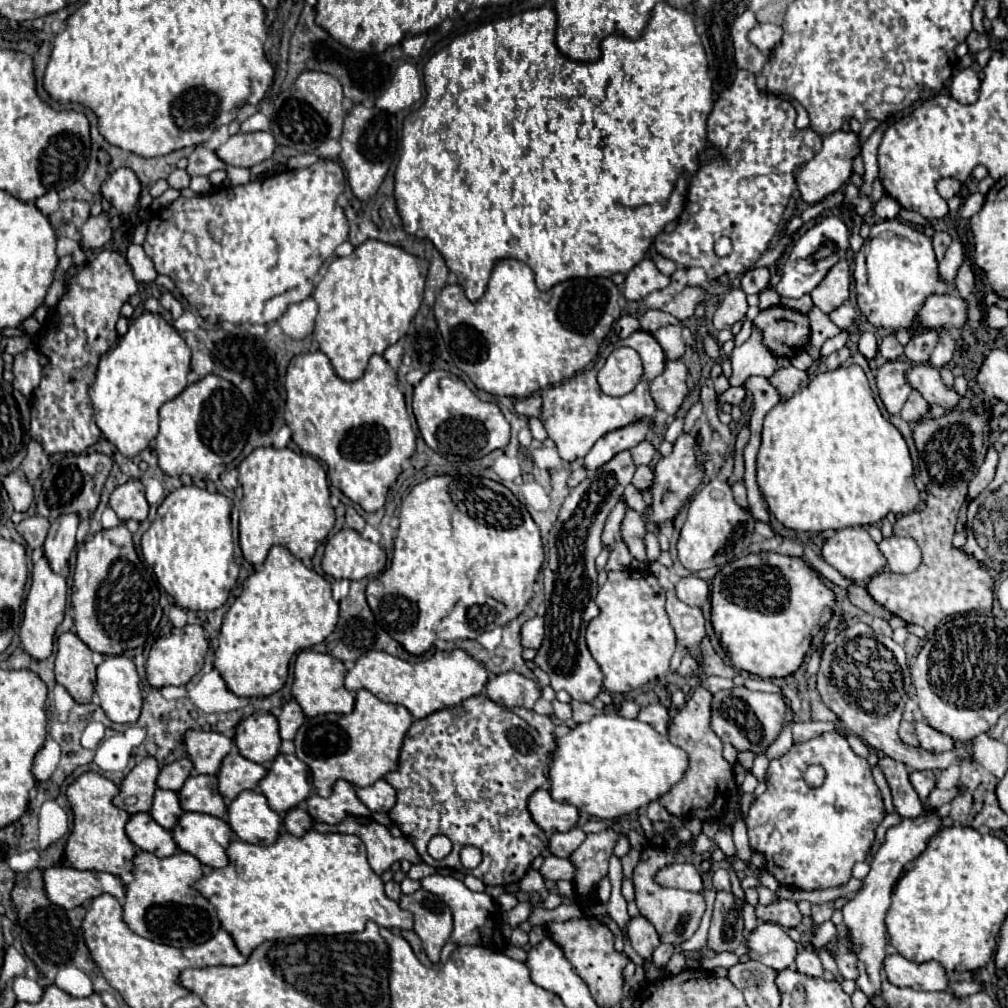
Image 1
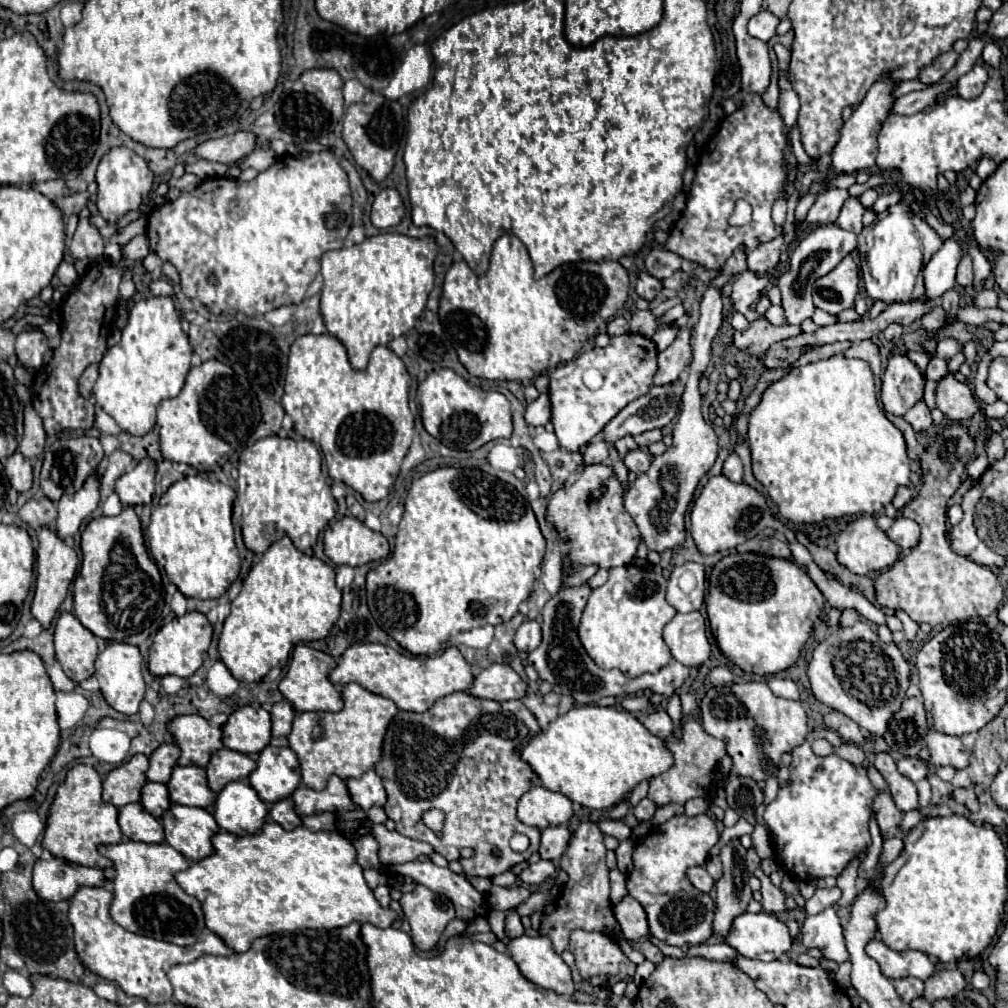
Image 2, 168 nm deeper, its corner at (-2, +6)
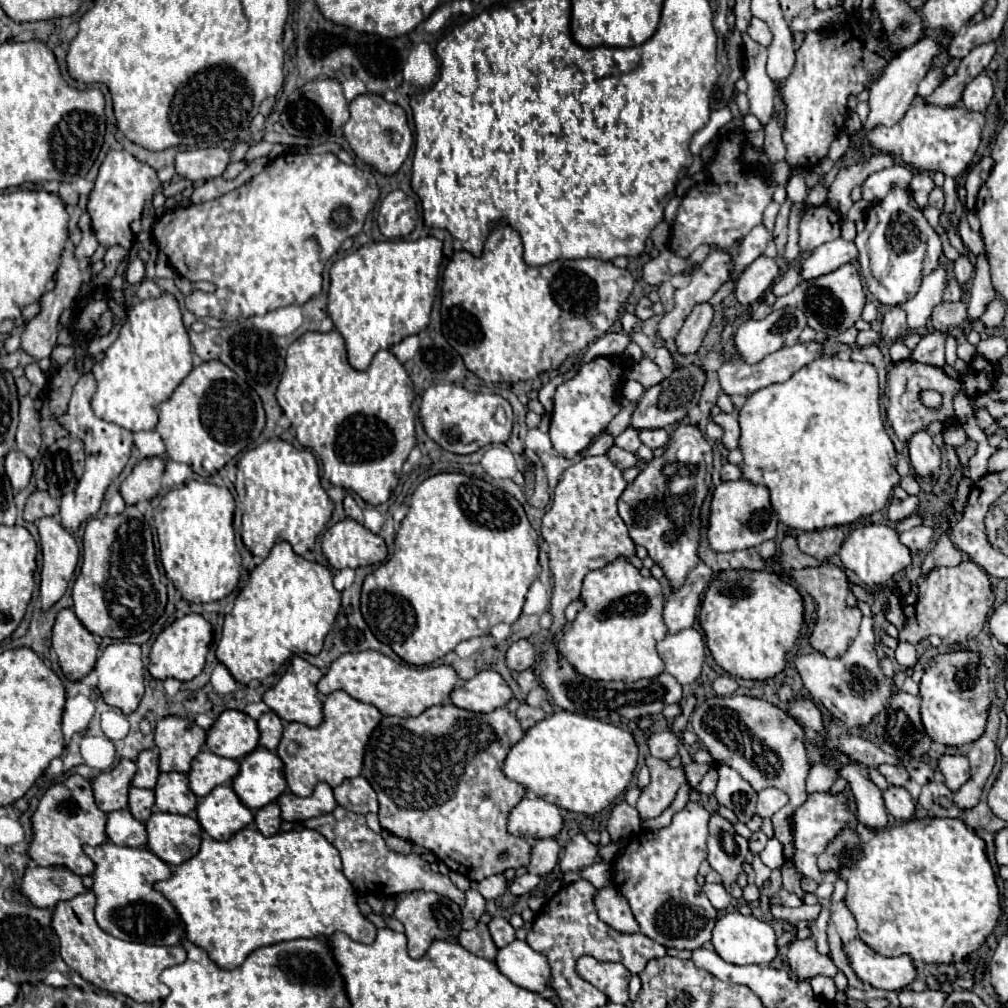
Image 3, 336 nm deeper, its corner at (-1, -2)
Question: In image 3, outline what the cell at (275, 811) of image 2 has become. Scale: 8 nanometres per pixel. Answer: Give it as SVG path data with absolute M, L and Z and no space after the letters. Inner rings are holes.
M271 802L263 808L259 808L255 812L255 820L253 824L257 826L257 830L263 834L263 836L271 836L275 832L279 832L279 824L281 824L281 810L277 806L277 802Z

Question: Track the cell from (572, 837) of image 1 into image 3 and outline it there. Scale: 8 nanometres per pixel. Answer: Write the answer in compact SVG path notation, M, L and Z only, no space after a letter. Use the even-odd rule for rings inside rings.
M553 838L535 840L531 850L531 860L527 864L527 872L537 876L549 874L557 864L557 860L559 860L559 844Z

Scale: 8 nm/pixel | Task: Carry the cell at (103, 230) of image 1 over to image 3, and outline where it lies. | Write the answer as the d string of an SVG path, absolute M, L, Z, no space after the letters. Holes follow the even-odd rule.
M69 244L63 252L63 262L57 270L57 282L55 282L55 288L51 292L45 292L41 296L41 310L39 314L29 320L25 324L25 330L21 334L21 348L31 354L35 360L41 360L41 358L47 358L55 346L55 340L57 340L57 326L59 326L59 316L65 308L71 308L77 298L79 298L79 288L83 284L83 278L85 278L85 270L89 268L89 258L85 260L75 260L73 258L73 244Z

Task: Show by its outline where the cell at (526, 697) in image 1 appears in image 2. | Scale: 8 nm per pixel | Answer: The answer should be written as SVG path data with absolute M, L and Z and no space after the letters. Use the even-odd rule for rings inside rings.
M492 664L474 678L470 694L496 702L506 702L524 698L526 690L528 684L512 670L512 666Z

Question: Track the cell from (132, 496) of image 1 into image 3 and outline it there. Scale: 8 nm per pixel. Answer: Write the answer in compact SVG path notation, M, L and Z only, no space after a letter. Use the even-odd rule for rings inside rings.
M143 458L121 484L121 496L127 504L151 500L161 490L161 476L165 472L163 458Z

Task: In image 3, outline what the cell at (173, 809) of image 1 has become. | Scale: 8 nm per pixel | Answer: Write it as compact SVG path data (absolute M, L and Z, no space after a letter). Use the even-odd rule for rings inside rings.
M129 788L129 812L133 814L135 820L145 822L153 814L155 806L155 796L153 790L143 790L143 788Z

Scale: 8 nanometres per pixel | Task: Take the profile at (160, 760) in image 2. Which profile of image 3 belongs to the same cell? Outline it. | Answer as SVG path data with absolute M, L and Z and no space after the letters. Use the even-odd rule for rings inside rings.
M157 748L139 752L135 764L137 764L137 772L135 772L131 784L137 788L153 788L157 782L157 776L159 776L159 752L157 752Z

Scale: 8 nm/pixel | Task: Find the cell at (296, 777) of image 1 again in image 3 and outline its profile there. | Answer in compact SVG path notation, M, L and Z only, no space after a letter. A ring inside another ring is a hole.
M255 748L251 754L241 758L239 772L233 778L231 788L243 806L259 810L277 800L287 788L283 778L283 762L277 754L265 748Z

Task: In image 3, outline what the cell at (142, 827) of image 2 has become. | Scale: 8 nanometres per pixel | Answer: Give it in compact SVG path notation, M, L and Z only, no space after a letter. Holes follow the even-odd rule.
M117 810L107 816L107 838L117 846L145 846L147 832L145 826L131 816L129 810Z

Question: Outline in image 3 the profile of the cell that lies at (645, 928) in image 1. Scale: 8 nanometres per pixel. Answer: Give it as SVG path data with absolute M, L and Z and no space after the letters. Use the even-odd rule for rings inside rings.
M601 888L595 894L595 908L599 918L609 924L611 928L625 932L625 934L633 934L639 932L639 926L631 914L631 908L627 904L627 900L615 890L615 888Z

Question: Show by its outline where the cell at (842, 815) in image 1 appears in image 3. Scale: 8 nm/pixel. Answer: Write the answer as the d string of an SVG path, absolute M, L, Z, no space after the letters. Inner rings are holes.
M817 792L811 794L807 798L807 802L795 812L793 816L793 838L795 838L795 856L793 856L793 864L795 868L803 874L809 876L817 882L823 880L823 872L817 868L817 856L827 848L827 844L845 828L853 824L849 822L853 818L853 814L847 810L845 806L845 796L843 794L829 794L829 792Z

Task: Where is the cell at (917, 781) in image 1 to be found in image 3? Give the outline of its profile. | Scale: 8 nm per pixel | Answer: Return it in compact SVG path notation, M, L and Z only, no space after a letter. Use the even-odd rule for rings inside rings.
M881 764L881 766L877 766L877 770L885 776L885 780L887 780L891 786L903 786L903 784L909 780L907 770L903 770L903 768L899 768L899 766Z

